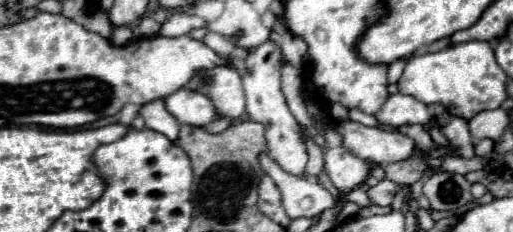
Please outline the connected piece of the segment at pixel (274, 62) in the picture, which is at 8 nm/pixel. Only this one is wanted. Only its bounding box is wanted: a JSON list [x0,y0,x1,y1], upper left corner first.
[243,42,309,176]

